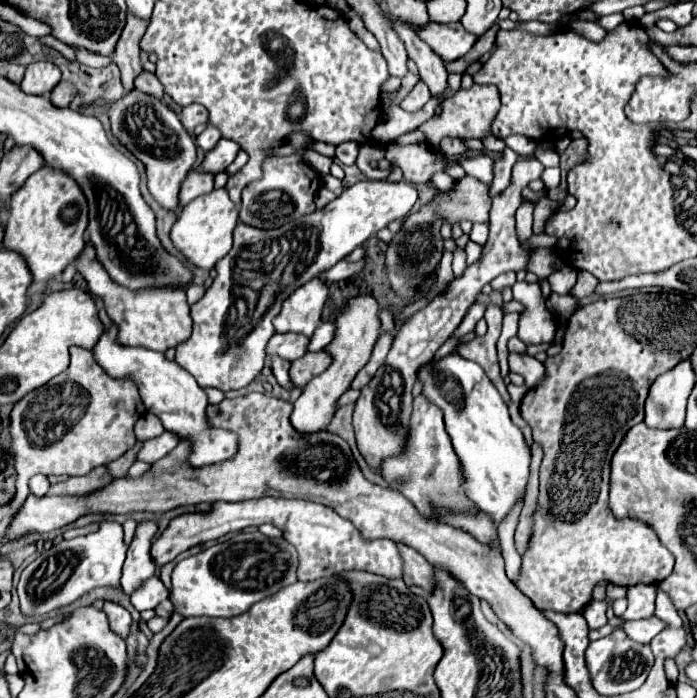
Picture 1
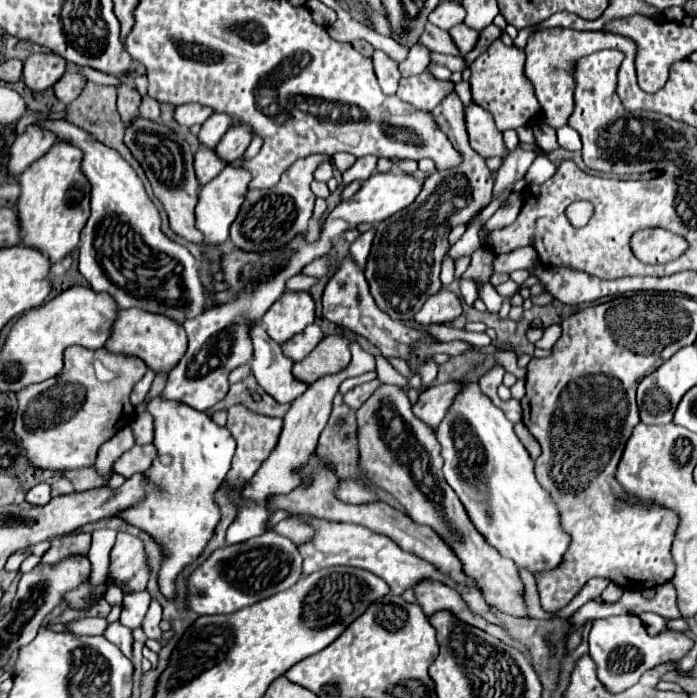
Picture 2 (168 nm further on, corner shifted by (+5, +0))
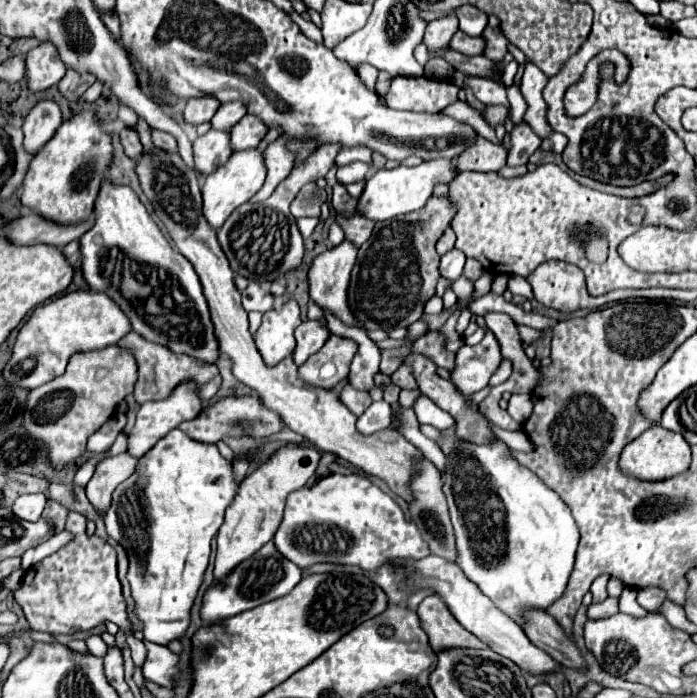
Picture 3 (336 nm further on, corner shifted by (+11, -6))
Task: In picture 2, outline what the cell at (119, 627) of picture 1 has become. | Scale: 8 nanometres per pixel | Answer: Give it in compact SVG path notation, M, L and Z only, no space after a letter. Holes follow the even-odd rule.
M112 622L112 624L108 624L104 636L106 636L112 644L116 644L116 646L122 650L124 656L128 656L128 658L132 656L132 630L130 630L130 628L122 626L120 622Z

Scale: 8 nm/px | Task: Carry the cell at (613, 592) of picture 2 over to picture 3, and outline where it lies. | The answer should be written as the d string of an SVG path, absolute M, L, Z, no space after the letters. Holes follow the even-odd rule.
M602 574L602 576L598 576L594 582L592 582L592 586L590 586L590 592L592 592L592 596L594 596L594 602L600 602L600 600L606 600L608 598L608 592L606 592L606 582L608 582L608 574Z

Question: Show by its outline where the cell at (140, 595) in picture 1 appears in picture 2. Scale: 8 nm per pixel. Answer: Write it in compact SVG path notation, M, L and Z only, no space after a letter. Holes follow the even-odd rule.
M152 598L150 606L148 606L148 612L146 612L144 620L142 620L142 630L144 630L144 634L148 638L156 638L156 640L162 642L162 630L158 626L160 620L162 620L162 606L160 606L160 602L156 598Z

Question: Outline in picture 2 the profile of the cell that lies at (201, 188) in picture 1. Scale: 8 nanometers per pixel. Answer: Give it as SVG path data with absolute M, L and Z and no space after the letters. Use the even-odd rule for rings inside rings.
M200 146L198 152L194 154L194 170L196 170L196 180L198 180L198 186L204 186L208 184L212 178L216 178L222 170L224 170L226 162L222 162L214 150L206 148L206 146Z

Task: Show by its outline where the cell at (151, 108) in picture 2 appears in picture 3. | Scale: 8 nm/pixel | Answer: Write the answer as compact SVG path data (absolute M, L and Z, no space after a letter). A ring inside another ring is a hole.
M152 130L152 140L154 140L154 146L158 150L164 150L168 154L178 154L178 148L176 148L176 140L166 134L166 132L160 132L160 130Z

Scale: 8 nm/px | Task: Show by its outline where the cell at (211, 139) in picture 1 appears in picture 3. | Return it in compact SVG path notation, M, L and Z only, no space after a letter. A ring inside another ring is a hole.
M232 100L226 102L218 108L218 112L212 118L212 128L214 130L230 130L236 122L240 122L240 118L246 114L246 104L240 100Z

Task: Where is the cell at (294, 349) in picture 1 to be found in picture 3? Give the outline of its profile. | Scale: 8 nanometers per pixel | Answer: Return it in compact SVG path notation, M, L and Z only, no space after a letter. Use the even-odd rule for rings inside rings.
M304 320L298 328L296 328L296 350L292 354L292 358L296 360L296 364L304 364L312 354L316 354L324 342L328 340L330 332L328 328L320 322L320 320Z

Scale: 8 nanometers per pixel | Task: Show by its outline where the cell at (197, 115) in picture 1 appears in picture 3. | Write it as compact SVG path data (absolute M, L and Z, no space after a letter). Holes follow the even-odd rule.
M202 96L202 98L190 98L184 108L184 120L188 124L202 124L212 120L216 110L220 108L220 102L214 96Z

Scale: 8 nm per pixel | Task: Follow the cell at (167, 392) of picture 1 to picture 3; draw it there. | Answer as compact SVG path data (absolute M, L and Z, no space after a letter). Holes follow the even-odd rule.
M172 430L168 432L146 456L142 456L138 460L138 466L136 470L132 472L132 476L128 480L124 480L122 484L116 486L114 494L112 494L112 504L104 516L104 522L106 522L106 532L110 538L114 538L126 552L128 552L128 580L130 580L130 588L132 588L132 598L134 598L134 614L136 618L142 622L142 634L144 634L144 640L148 642L154 642L154 644L162 644L166 646L168 642L172 640L180 640L190 624L190 610L192 610L192 604L194 604L194 598L196 598L196 592L204 580L204 572L208 568L208 558L210 558L210 544L212 544L212 538L216 536L222 520L224 520L224 510L232 504L234 496L238 492L238 482L234 480L234 472L232 472L232 464L226 462L218 448L212 446L212 444L196 444L196 440L190 440L188 436L184 436L182 430Z

